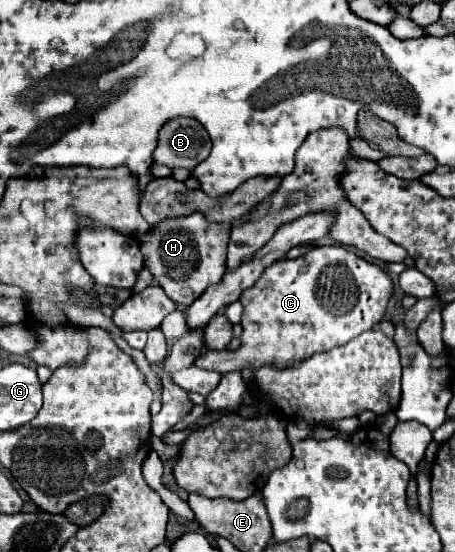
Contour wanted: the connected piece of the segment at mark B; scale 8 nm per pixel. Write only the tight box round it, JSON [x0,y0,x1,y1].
[154,117,212,169]

